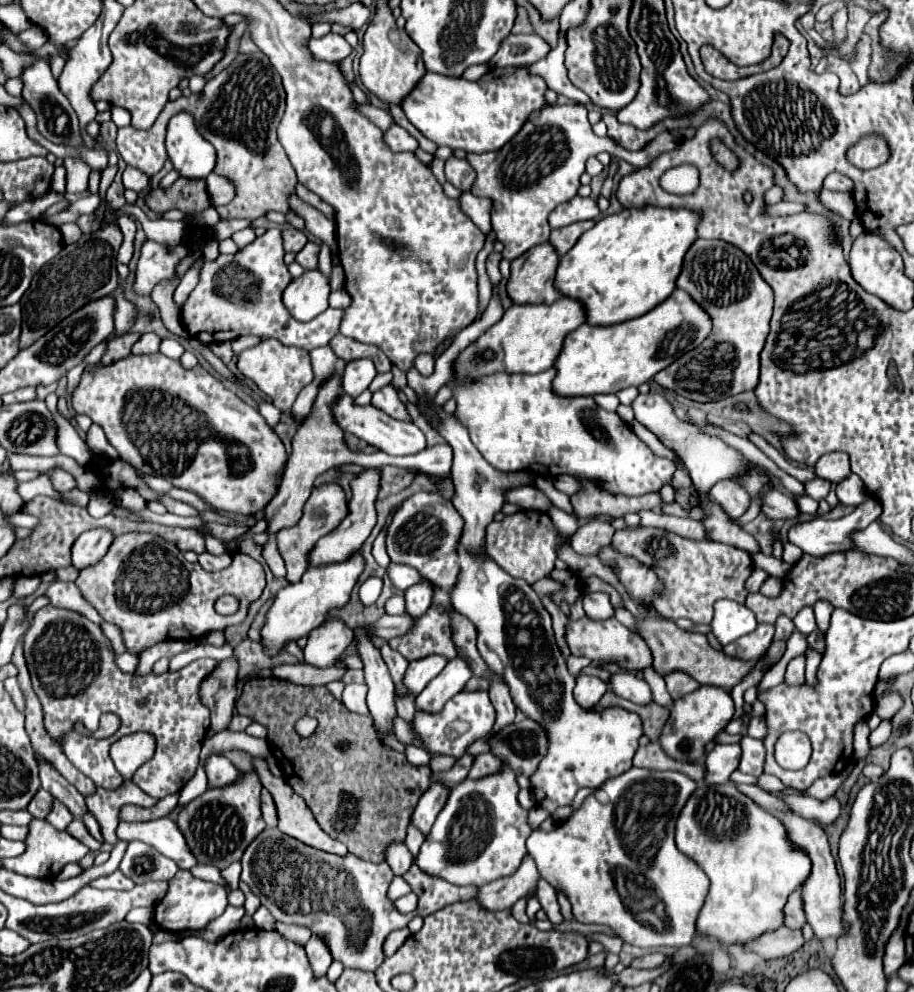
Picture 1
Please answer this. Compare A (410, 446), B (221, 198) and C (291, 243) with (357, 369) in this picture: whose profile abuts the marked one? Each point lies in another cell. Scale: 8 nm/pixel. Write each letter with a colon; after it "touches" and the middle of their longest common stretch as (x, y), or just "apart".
A: touches (347, 393)
B: apart
C: apart

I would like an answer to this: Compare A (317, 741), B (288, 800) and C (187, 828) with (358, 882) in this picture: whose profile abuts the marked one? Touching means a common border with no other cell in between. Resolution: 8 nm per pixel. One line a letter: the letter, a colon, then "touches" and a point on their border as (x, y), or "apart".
A: touches (365, 860)
B: touches (308, 844)
C: touches (251, 842)

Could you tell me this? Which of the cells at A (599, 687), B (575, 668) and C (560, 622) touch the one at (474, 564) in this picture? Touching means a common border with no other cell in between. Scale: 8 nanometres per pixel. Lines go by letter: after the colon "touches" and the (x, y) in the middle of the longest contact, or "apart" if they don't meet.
A: touches (574, 698)
B: touches (568, 669)
C: touches (552, 628)

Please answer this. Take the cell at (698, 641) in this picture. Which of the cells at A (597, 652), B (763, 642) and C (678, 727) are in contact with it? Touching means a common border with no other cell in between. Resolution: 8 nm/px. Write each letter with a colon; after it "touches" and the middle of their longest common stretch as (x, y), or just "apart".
A: touches (648, 648)
B: touches (738, 657)
C: touches (715, 686)

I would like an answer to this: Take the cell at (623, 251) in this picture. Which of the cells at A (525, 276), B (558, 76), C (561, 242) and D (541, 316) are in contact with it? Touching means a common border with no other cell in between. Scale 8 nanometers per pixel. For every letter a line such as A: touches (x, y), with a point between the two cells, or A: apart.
A: touches (555, 278)
B: apart
C: touches (579, 238)
D: touches (581, 304)

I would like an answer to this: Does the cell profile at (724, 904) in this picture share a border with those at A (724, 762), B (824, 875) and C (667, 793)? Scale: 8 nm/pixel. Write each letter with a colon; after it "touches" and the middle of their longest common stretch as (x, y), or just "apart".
A: touches (716, 783)
B: touches (796, 848)
C: touches (691, 858)

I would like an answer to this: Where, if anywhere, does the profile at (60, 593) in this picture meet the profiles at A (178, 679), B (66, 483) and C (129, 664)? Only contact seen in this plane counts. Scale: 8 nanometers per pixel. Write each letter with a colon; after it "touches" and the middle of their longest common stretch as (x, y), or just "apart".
A: touches (76, 612)
B: apart
C: apart

